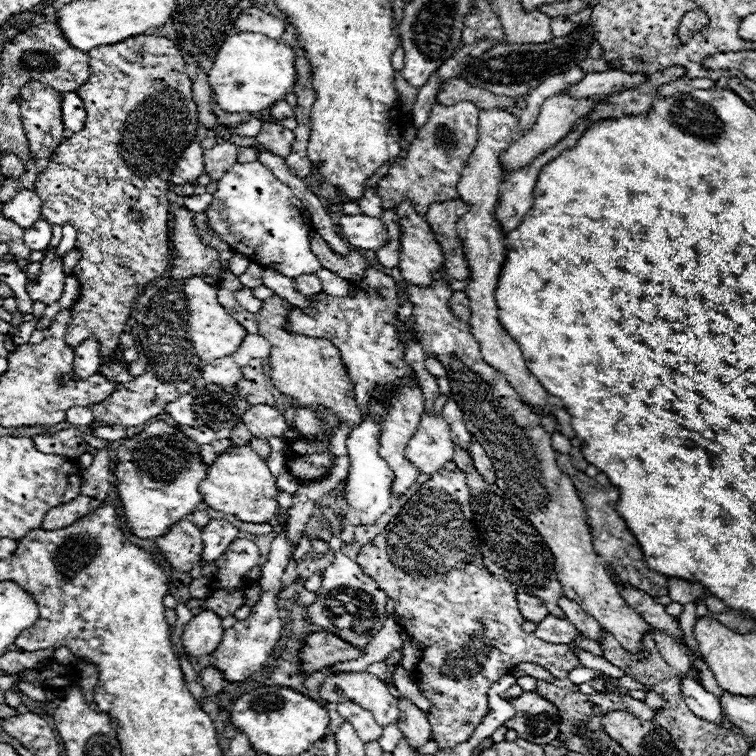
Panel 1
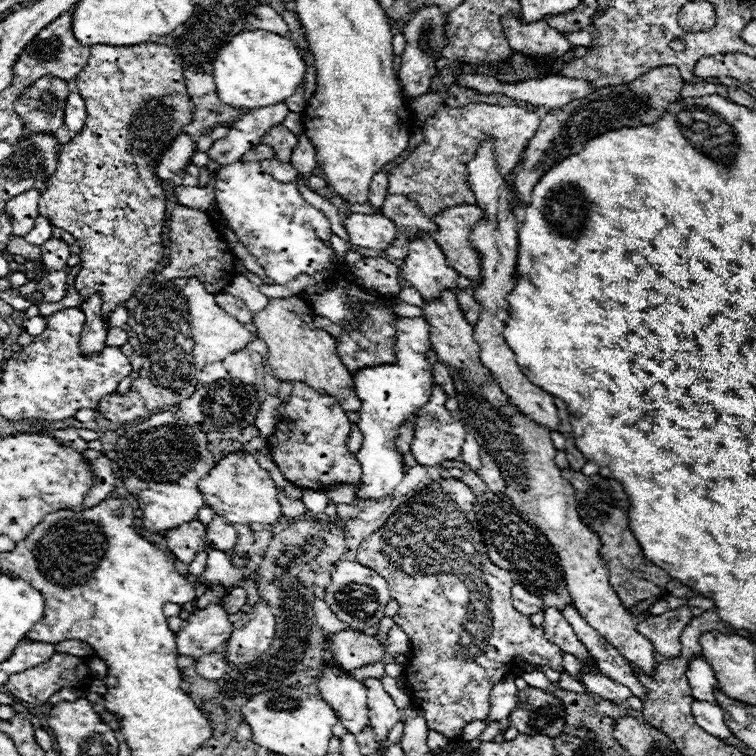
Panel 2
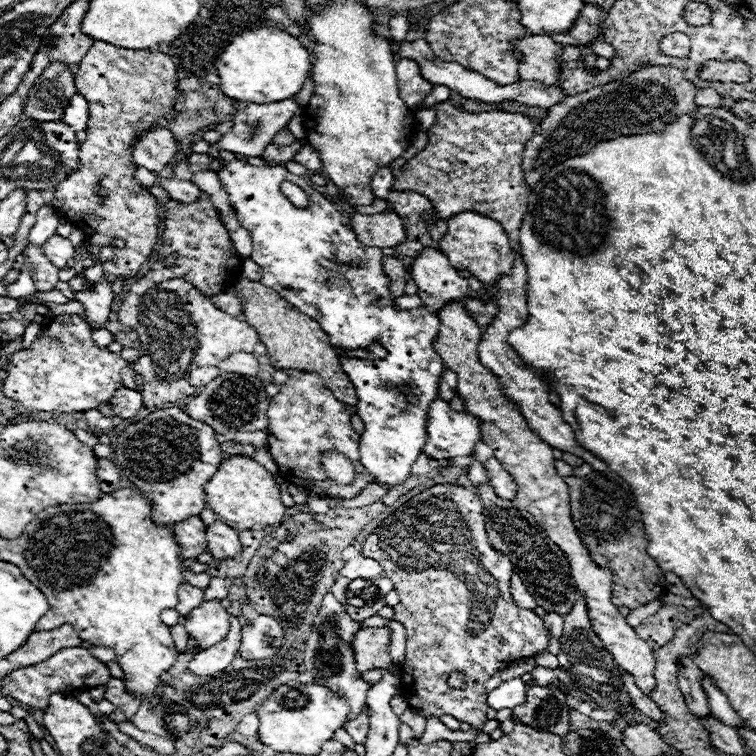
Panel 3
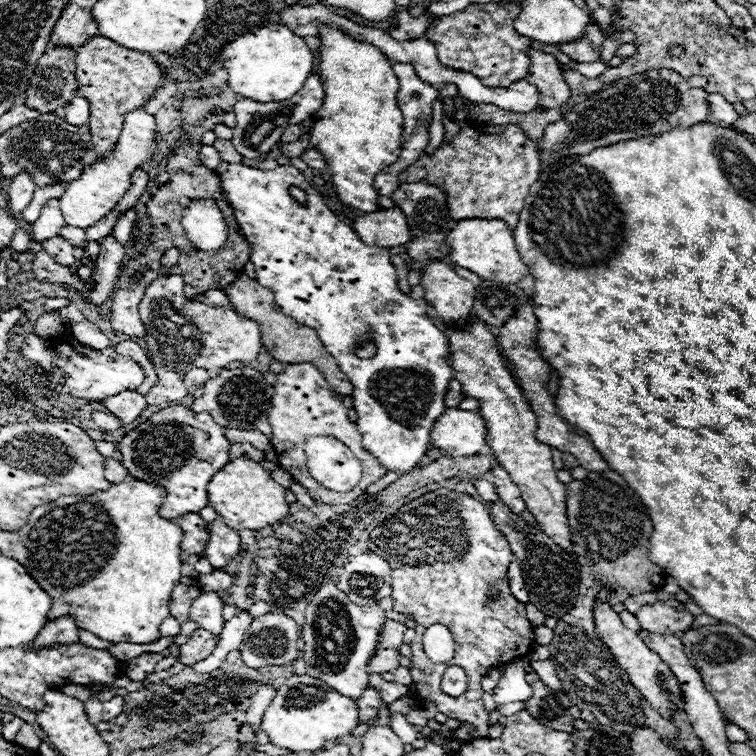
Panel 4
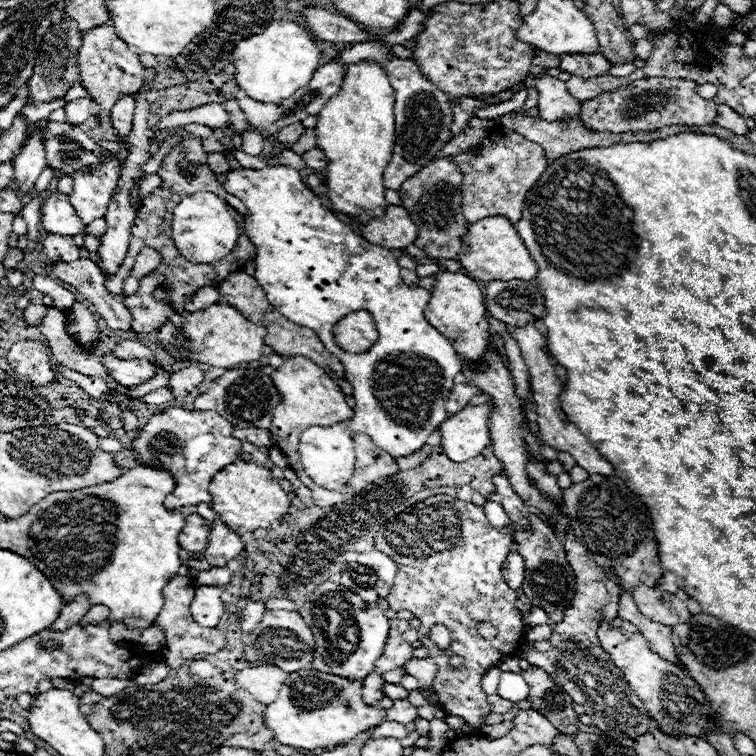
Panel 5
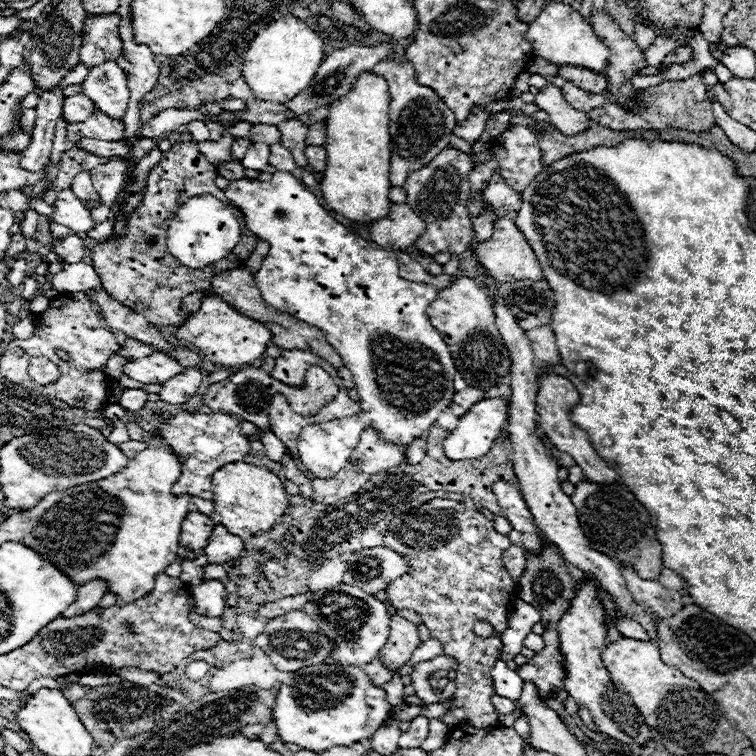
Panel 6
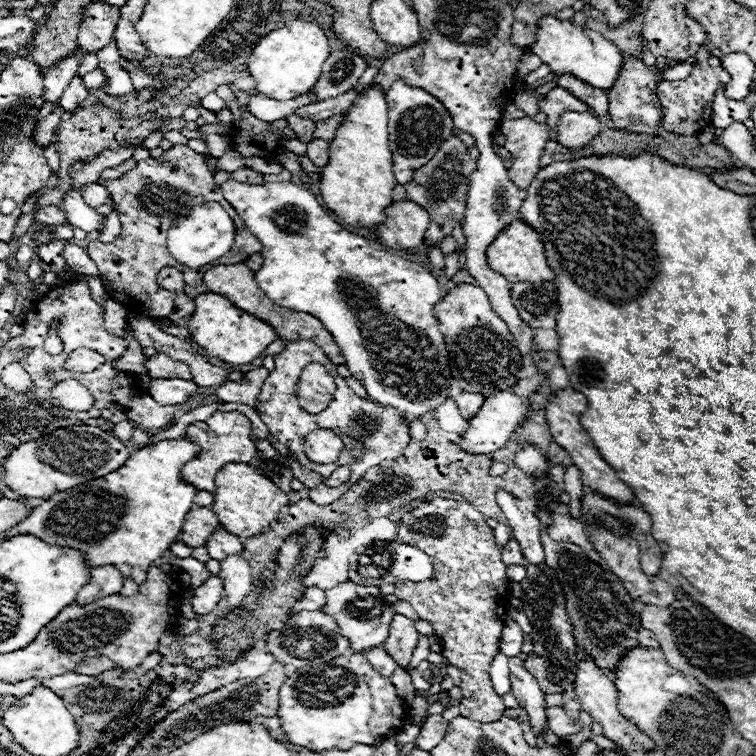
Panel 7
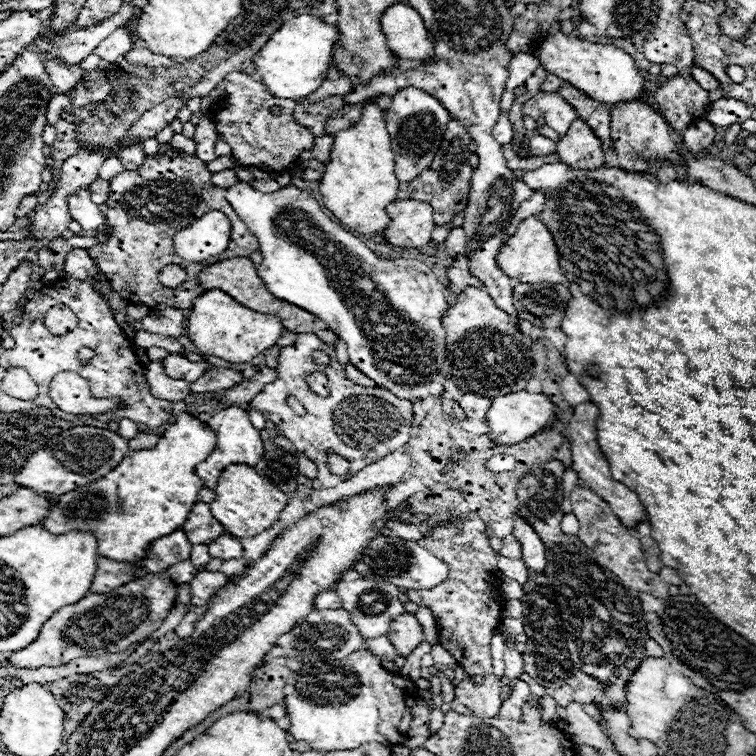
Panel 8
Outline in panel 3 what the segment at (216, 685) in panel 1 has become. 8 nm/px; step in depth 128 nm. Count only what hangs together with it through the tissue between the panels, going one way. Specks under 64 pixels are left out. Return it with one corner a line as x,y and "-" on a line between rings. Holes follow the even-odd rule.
230,618
230,630
226,638
216,646
210,646
208,650
194,656
188,662
190,672
196,676
212,676
216,672
222,672
226,666
230,666
234,656
238,656
240,640
242,640
242,624
238,622
238,618

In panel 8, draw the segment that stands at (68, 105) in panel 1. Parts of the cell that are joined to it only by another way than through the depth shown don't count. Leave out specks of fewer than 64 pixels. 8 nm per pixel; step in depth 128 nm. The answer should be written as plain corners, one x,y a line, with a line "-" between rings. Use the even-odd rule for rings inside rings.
58,58
44,60
44,66
48,70
50,82
58,88
58,92
68,92
74,88
74,84
82,78
80,66
66,66
66,62
58,62

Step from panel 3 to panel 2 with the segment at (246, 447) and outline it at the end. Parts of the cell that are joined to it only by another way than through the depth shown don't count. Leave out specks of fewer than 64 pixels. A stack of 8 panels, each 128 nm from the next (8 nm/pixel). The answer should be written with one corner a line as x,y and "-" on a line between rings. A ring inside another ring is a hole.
218,440
218,442
210,442
210,452
216,460
228,456
228,454
234,454
238,450
244,450
244,446
238,442
238,440

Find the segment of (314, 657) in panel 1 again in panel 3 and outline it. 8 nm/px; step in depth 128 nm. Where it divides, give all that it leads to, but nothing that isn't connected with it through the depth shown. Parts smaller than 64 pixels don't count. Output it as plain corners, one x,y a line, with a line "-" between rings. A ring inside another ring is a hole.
364,628
354,636
358,672
392,668
394,662
390,658
390,636
390,628

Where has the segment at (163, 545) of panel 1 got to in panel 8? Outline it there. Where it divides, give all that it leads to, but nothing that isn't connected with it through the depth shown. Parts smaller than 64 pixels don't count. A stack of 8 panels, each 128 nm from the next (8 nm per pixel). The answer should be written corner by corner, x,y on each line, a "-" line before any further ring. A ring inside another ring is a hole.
204,502
194,504
194,510
190,510
190,518
186,518
182,530
192,544
210,544
224,534
222,524
210,512
210,504

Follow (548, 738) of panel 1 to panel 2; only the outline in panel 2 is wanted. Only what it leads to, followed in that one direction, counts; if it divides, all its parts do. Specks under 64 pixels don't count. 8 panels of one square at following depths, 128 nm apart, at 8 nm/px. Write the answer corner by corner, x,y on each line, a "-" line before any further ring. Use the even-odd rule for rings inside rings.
526,688
520,696
520,706
510,714
510,724
522,734
558,736
566,724
566,710
554,694
540,688

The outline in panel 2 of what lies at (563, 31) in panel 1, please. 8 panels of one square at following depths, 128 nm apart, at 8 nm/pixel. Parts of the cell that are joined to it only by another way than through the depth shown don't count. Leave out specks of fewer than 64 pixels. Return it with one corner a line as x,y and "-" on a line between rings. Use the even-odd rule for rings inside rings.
572,32
572,34
564,34
566,40
572,44
572,46
584,46
584,48
590,48
592,46
592,38
588,32

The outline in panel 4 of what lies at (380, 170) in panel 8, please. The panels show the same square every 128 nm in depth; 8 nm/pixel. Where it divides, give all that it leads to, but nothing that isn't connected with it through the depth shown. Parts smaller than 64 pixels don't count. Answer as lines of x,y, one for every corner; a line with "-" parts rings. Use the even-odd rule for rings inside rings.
320,28
320,66
318,74
322,76
326,98
320,110
312,116
312,132
310,132
310,144
318,152
322,152
330,172
332,172
332,182
334,190
338,194
338,200
356,210
364,212
378,212
380,204
378,198
380,194
374,190
374,176
384,168
390,166
392,162
398,160
400,156
400,136
402,136
402,112
396,106
396,94
398,94
398,78
392,70
392,64
388,58
374,46
362,44
342,30
332,30
332,28

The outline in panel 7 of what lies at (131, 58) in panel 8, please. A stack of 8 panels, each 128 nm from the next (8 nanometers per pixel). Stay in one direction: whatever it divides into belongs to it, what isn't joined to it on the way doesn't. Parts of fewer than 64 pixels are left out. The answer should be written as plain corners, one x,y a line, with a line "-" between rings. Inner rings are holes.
98,68
92,70
92,72
88,72
88,74
84,76
84,84
86,84
88,90
100,88
104,82
106,82
106,74
102,74
102,70
98,70

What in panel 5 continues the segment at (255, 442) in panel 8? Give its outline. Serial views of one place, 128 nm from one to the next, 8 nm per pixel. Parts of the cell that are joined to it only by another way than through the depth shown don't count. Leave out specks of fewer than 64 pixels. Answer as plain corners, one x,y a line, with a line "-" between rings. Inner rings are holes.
168,408
150,418
150,422
140,430
132,448
138,452
142,464
162,466
174,476
176,486
166,498
168,508
194,506
198,502
210,504
210,480
218,470
236,462
238,454
242,452
242,442
232,436
232,430
234,426
220,414

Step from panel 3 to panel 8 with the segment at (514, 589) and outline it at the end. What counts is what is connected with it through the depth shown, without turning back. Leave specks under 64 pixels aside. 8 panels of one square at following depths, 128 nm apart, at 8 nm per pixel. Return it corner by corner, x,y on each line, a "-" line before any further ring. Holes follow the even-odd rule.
510,534
506,538
502,538
502,550
500,550
502,556
508,556
508,558
520,558
520,542

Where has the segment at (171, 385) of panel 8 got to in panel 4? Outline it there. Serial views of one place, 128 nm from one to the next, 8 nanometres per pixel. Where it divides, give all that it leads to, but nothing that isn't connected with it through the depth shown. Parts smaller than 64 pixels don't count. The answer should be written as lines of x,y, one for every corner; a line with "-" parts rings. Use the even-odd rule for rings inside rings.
192,368
186,376
184,376
184,386
186,388
196,388
196,386
204,386
208,382
208,370
206,368

